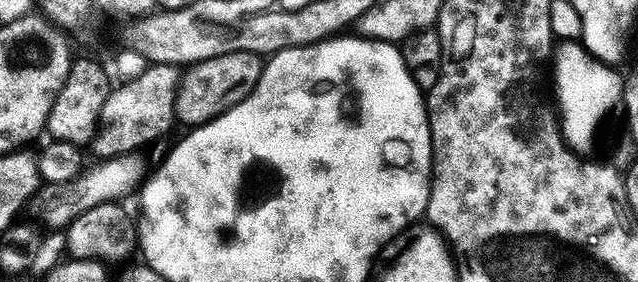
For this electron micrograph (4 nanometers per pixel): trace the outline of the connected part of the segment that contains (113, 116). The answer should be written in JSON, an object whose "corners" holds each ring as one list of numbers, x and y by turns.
{"corners":[[154,63,146,66,145,71,139,73,139,77,126,83,118,82,110,90,103,105,97,134,93,136,91,150,97,154,96,158,116,159,119,155,140,152,140,147,163,138,172,127,175,127,177,87,182,76,182,72,172,63]]}

